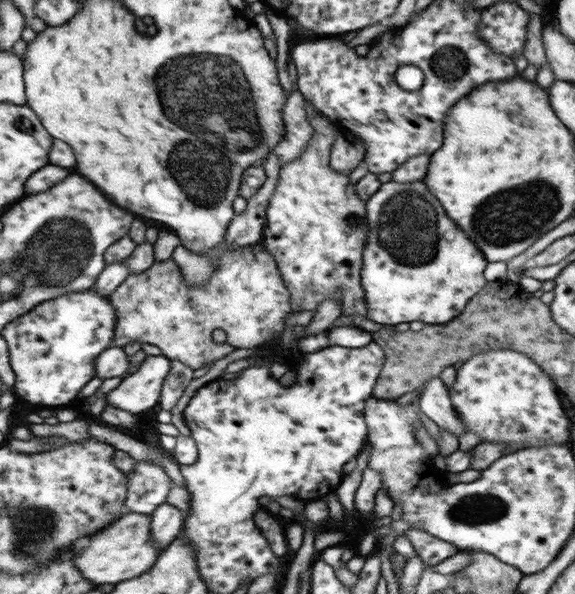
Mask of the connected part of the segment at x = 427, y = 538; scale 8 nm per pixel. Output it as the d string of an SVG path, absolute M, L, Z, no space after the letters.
M411 527L406 530L405 535L426 566L434 566L459 551L454 544L436 538L422 529L415 530Z

